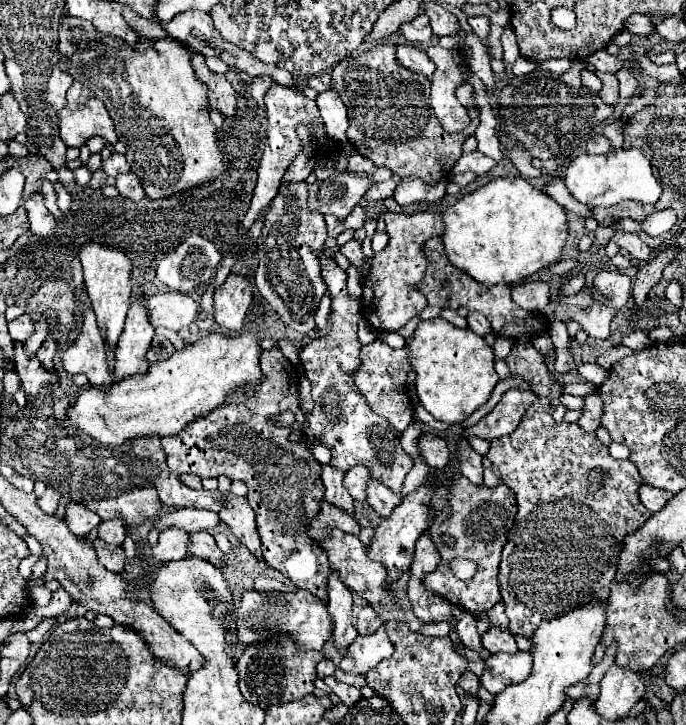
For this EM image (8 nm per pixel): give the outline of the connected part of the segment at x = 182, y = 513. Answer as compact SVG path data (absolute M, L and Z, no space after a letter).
M178 509L172 513L164 513L156 519L154 527L164 531L168 527L180 527L186 531L216 531L220 525L220 515L204 509Z

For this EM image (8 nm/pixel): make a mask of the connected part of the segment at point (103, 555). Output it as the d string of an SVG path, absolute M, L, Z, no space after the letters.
M102 539L94 541L94 549L98 553L98 561L112 573L122 573L124 571L124 563L126 563L126 555L124 549L118 545L106 545Z

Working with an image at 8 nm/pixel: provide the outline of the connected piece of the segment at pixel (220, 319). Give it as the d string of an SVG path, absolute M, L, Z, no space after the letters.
M230 273L226 281L214 289L214 321L228 331L240 331L252 299L254 287L248 277Z

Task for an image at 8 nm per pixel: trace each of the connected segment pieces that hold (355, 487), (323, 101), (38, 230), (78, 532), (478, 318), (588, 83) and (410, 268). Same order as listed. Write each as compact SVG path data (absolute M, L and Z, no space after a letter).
M356 465L346 473L346 489L356 495L356 501L366 499L366 485L370 479L374 477L370 475L370 469L366 465Z
M332 89L322 91L318 95L318 109L322 113L322 121L326 123L328 135L338 143L348 145L348 137L346 137L348 115L346 115L346 107L342 99Z
M40 191L32 193L28 201L24 201L24 207L28 211L28 221L30 221L30 231L38 237L48 237L54 233L54 217L44 205L44 195Z
M70 501L66 505L66 525L76 537L88 537L88 533L102 521L94 511L90 511L82 501Z
M468 313L468 327L478 333L478 335L486 335L490 331L490 323L480 315L480 313Z
M585 70L585 73L581 73L581 79L583 85L595 93L599 92L602 88L601 80L589 70Z
M434 211L412 213L412 215L384 213L384 221L386 221L388 235L390 235L388 247L384 251L376 253L374 257L366 257L356 239L348 241L340 251L350 259L350 263L358 271L364 267L364 263L368 263L362 279L364 279L364 307L366 307L368 319L372 321L372 327L376 331L398 331L412 317L420 315L422 309L428 305L426 297L418 291L418 283L422 281L426 265L428 265L422 245L434 235L442 235L444 225L442 225L442 215Z

